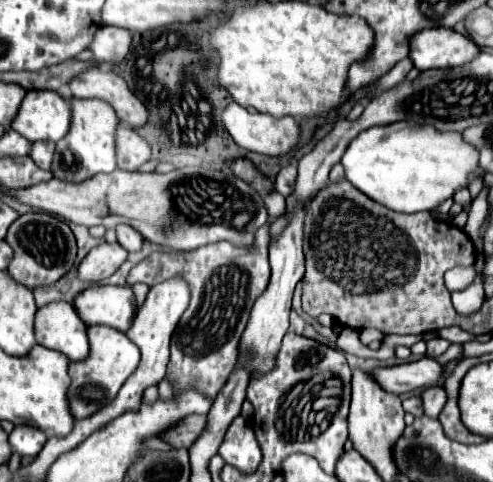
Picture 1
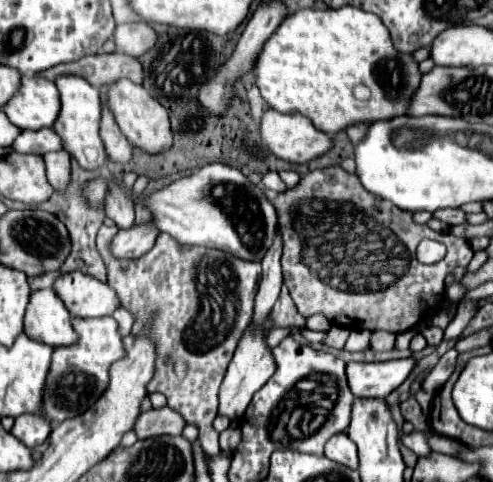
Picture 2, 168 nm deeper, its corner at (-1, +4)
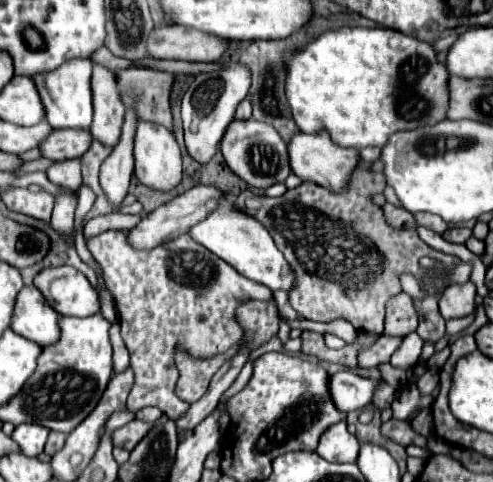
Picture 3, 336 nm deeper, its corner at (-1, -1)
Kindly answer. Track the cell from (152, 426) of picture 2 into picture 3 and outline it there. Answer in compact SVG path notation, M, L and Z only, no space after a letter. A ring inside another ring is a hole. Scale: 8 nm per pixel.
M132 420L126 426L122 426L122 428L118 428L118 430L112 432L112 444L120 446L120 448L126 448L130 452L146 436L146 432L150 428L154 428L154 424Z

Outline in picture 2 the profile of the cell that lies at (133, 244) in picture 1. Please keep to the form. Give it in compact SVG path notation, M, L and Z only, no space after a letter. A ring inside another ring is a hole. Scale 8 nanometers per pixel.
M112 189L106 199L106 215L120 229L130 229L134 225L134 205L122 193L122 189Z

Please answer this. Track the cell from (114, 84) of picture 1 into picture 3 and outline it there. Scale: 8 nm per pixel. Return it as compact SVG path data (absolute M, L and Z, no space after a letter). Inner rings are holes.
M138 122L138 130L136 130L136 138L134 138L134 174L140 180L140 184L152 188L152 190L162 190L162 192L170 192L174 190L180 180L182 180L182 152L178 142L174 140L174 134L168 132L164 126L160 124L152 124L152 122Z

